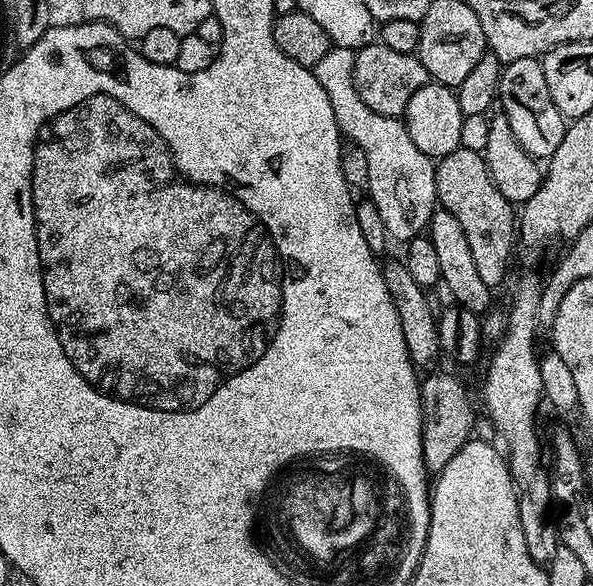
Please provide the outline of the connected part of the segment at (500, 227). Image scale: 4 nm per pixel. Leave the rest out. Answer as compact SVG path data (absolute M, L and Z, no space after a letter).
M459 149L440 159L436 163L434 184L437 186L436 201L439 203L440 209L451 212L451 216L455 216L455 220L459 220L460 226L463 227L463 233L467 235L467 244L471 244L471 257L475 260L475 269L479 271L483 284L497 288L509 270L509 253L513 250L513 242L515 246L514 203L508 202L499 192L499 188L495 188L491 176L487 172L484 157L471 150Z

